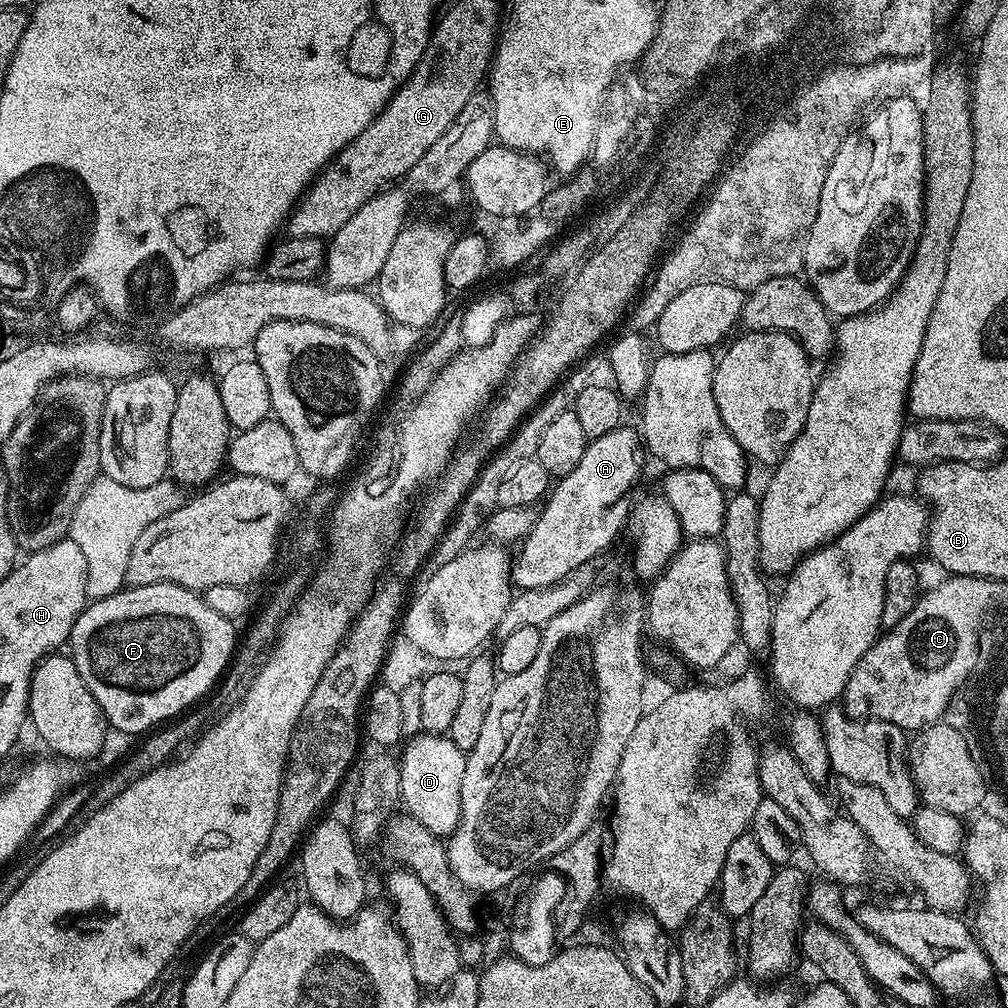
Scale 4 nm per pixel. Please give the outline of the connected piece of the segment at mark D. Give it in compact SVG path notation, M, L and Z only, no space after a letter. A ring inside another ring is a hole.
M419 734L407 741L404 753L398 756L400 765L400 799L407 815L413 816L426 830L441 838L451 837L460 821L462 806L462 774L466 774L467 755L444 734Z

